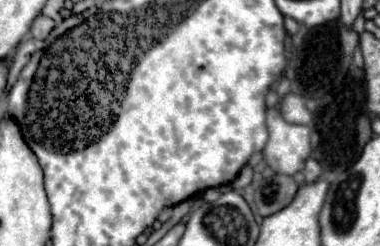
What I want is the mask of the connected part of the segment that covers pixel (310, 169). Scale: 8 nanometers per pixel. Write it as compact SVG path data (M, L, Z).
M309 157L309 159L305 161L305 169L303 169L303 173L305 173L305 181L315 181L315 177L319 177L321 171L323 171L321 165L319 165L313 157Z

